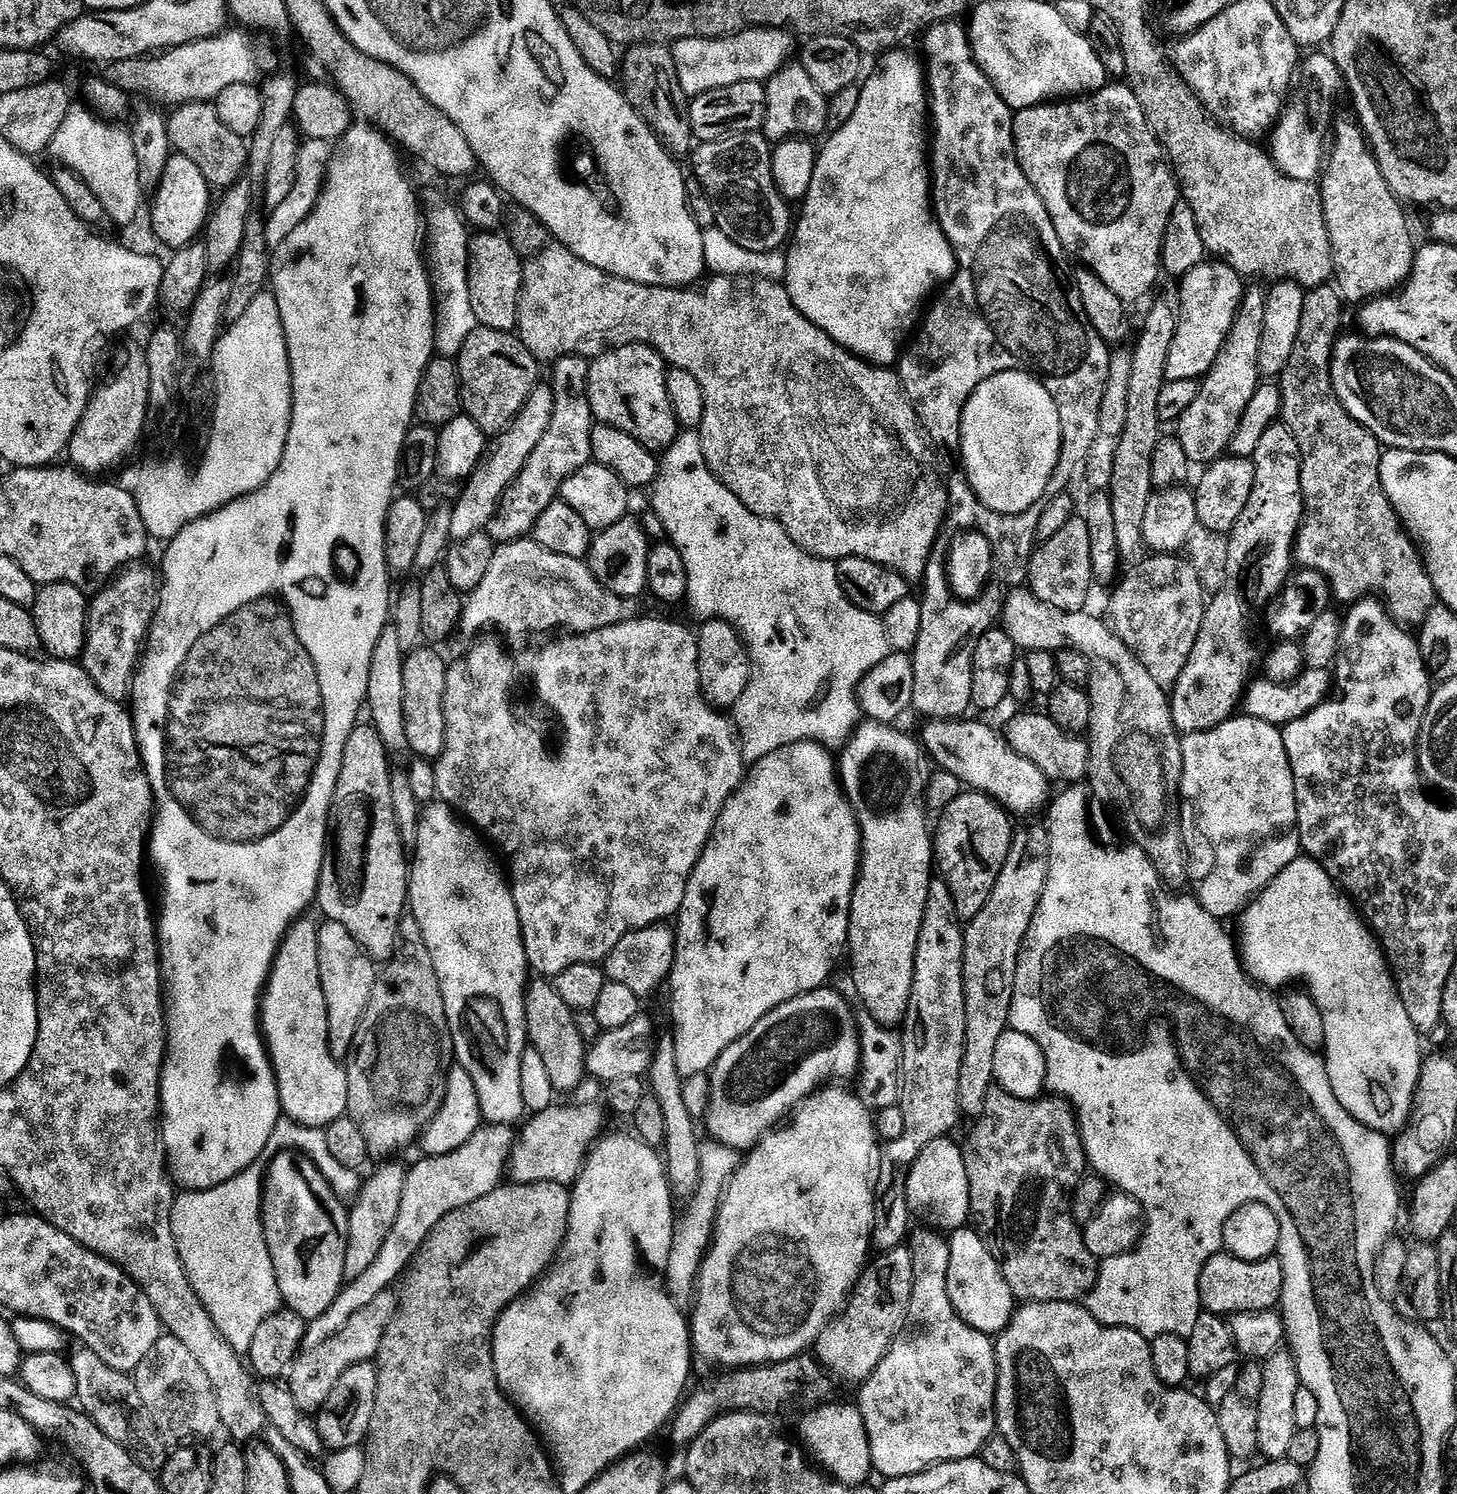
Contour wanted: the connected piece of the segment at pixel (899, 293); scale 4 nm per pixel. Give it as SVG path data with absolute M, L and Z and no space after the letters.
M889 50L883 53L880 69L863 81L858 110L854 110L854 118L842 126L842 130L831 133L827 138L828 145L819 149L816 158L816 170L813 176L812 188L802 201L804 213L799 213L798 223L794 228L794 245L796 252L789 251L788 275L786 287L792 295L796 308L807 320L814 322L818 327L828 333L834 342L838 342L849 352L867 360L869 364L877 366L892 366L899 361L902 349L909 339L908 331L917 327L925 307L924 299L935 290L939 284L947 285L957 275L958 261L952 243L946 238L944 226L936 220L936 213L932 203L932 181L930 179L930 109L928 107L928 90L926 87L926 72L916 60L911 60L904 50Z

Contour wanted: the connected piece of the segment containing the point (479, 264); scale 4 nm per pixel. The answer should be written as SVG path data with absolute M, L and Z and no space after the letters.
M484 230L477 236L480 237L470 244L469 262L469 286L474 314L485 328L516 332L520 323L520 298L524 295L525 261L507 235L496 230Z

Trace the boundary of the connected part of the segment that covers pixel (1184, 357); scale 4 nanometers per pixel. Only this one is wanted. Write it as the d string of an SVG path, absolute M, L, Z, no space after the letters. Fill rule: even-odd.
M1205 262L1197 264L1190 271L1183 273L1184 286L1180 288L1180 300L1182 303L1182 315L1180 325L1174 338L1174 346L1170 350L1168 359L1168 380L1196 379L1200 380L1208 375L1215 364L1222 346L1232 329L1232 323L1236 317L1236 311L1240 308L1240 300L1244 297L1245 281L1227 262Z

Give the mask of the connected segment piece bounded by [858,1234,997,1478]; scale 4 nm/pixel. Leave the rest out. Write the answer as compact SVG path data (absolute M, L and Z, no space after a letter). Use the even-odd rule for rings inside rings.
M932 1234L924 1244L924 1256L919 1257L918 1273L916 1275L916 1286L914 1288L914 1298L912 1299L912 1313L908 1316L908 1327L904 1329L902 1335L892 1344L892 1348L882 1358L880 1365L875 1368L872 1375L863 1381L864 1389L860 1392L858 1407L864 1425L868 1431L868 1441L870 1442L870 1454L872 1455L872 1466L877 1473L881 1472L881 1477L891 1478L893 1476L913 1476L919 1472L925 1472L933 1464L939 1464L945 1460L970 1460L977 1455L976 1452L988 1439L992 1432L997 1431L996 1427L996 1345L983 1332L971 1328L963 1318L956 1312L956 1307L952 1304L952 1299L948 1293L948 1271L950 1270L950 1246L948 1240L943 1235Z

